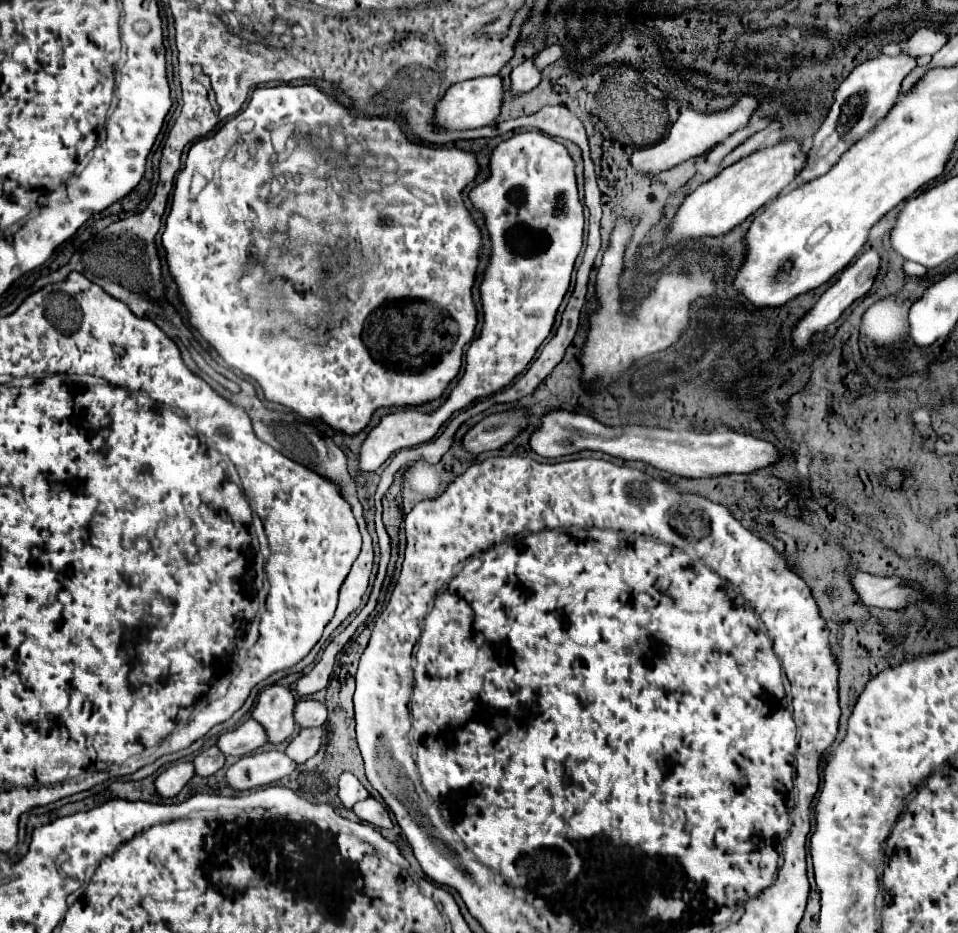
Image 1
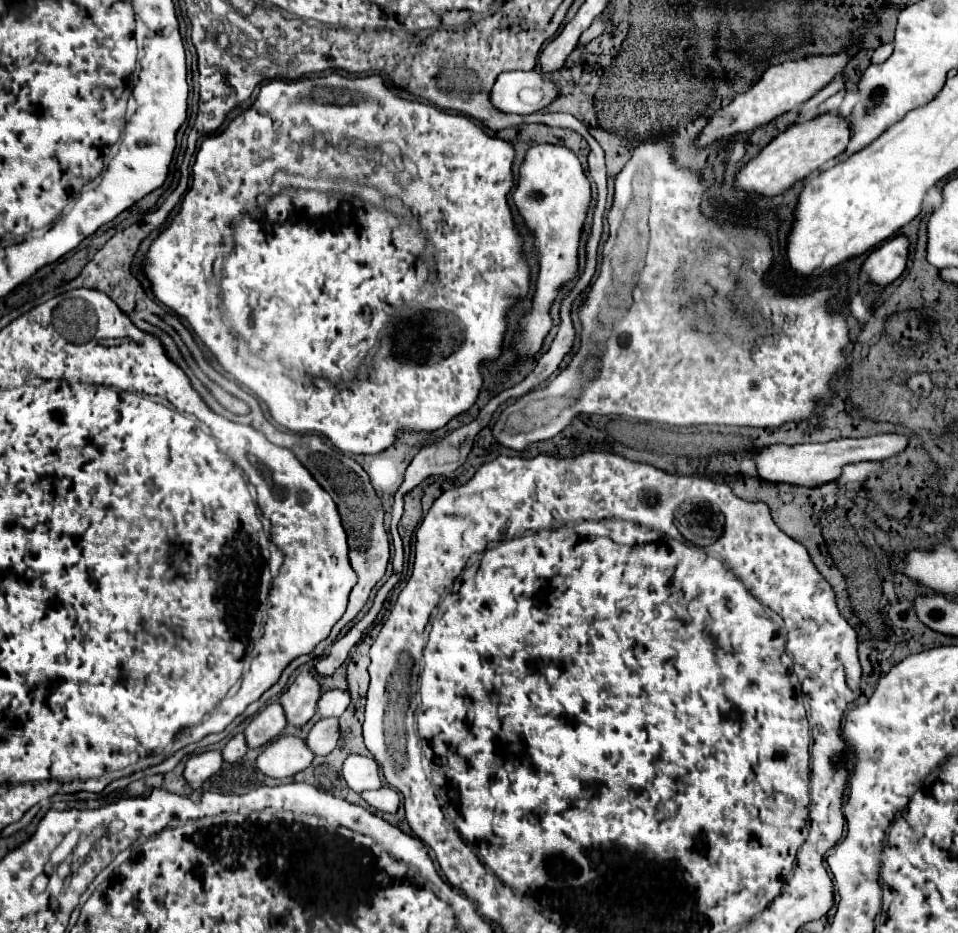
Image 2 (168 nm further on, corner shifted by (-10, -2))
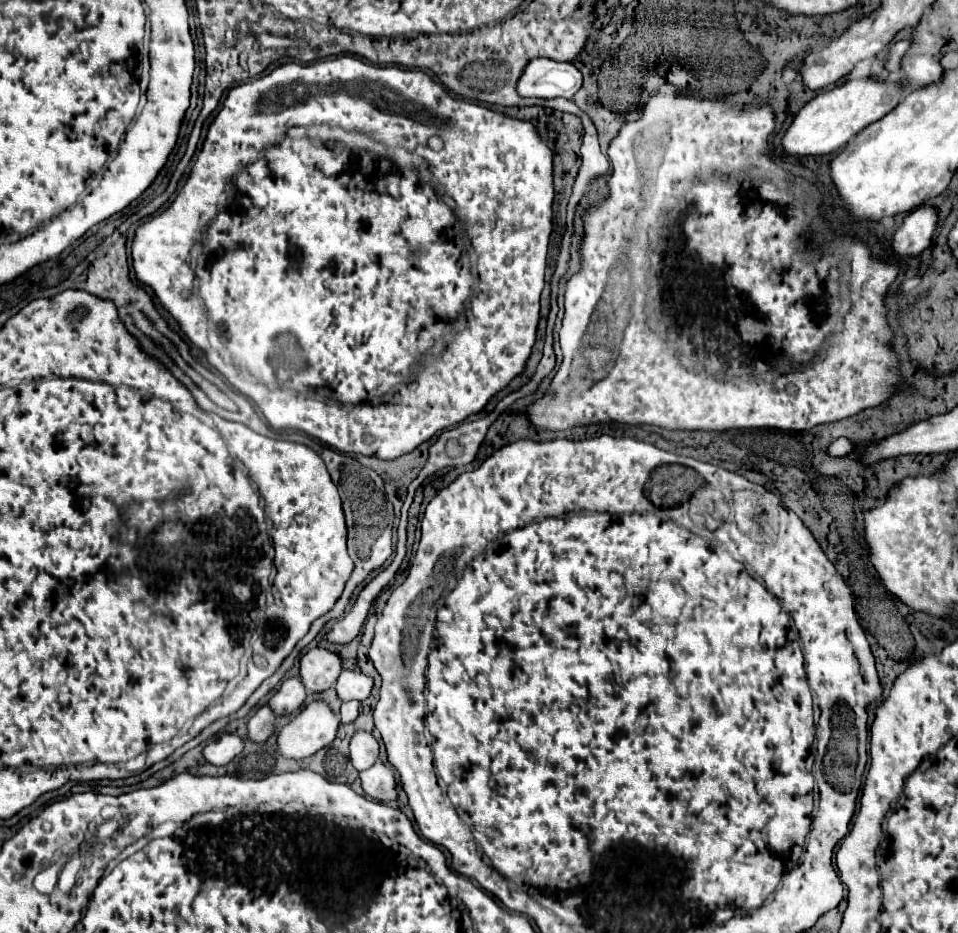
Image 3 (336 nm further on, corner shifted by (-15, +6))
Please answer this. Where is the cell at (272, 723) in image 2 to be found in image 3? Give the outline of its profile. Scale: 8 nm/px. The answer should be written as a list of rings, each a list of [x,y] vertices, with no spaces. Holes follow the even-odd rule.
[[[291,677],[283,681],[281,689],[271,697],[269,705],[279,717],[283,717],[297,711],[305,703],[305,697],[307,697],[307,691],[301,683],[301,677]]]

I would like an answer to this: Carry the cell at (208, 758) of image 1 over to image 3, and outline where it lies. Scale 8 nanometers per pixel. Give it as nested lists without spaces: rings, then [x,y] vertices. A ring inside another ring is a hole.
[[[263,705],[247,723],[249,729],[249,739],[255,743],[263,743],[267,741],[275,729],[277,729],[277,715],[273,713],[273,709],[269,705]]]

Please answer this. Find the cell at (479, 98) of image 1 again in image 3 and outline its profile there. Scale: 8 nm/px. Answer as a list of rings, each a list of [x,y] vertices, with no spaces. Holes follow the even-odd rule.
[[[533,59],[523,77],[519,79],[519,95],[523,97],[565,97],[573,99],[573,95],[581,89],[583,77],[581,71],[573,63],[561,63],[553,59]]]

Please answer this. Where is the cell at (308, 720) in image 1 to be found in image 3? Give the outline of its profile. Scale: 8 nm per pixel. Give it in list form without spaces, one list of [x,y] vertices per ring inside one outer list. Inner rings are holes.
[[[343,669],[339,679],[337,679],[337,695],[343,699],[343,701],[351,701],[351,699],[357,699],[357,701],[365,701],[369,695],[371,695],[371,689],[373,689],[373,677],[371,675],[365,675],[363,671],[357,671],[357,669]]]

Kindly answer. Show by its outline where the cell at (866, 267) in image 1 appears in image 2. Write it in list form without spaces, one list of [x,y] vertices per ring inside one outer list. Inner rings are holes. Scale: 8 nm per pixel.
[[[892,237],[868,255],[868,259],[862,265],[862,273],[866,273],[868,283],[884,289],[902,275],[902,271],[906,269],[906,257],[908,257],[908,239]]]

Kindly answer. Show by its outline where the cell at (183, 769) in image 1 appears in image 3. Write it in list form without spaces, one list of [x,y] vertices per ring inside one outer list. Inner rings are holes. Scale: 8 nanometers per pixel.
[[[223,733],[203,749],[203,755],[213,765],[227,765],[243,751],[243,747],[245,741],[237,733]]]

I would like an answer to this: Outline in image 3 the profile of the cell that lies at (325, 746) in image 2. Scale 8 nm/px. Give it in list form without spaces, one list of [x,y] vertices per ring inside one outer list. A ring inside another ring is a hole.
[[[345,701],[341,707],[341,723],[353,723],[361,711],[361,701]]]

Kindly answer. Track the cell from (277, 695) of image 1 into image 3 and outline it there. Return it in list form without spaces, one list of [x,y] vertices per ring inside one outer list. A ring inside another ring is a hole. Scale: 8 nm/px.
[[[315,647],[301,657],[301,679],[307,693],[323,693],[333,687],[343,665],[341,657],[329,649]]]

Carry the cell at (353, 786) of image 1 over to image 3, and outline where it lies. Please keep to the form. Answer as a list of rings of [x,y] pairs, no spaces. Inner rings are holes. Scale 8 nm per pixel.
[[[357,731],[351,737],[351,763],[357,771],[365,771],[377,761],[379,755],[379,743],[377,739],[367,731]]]

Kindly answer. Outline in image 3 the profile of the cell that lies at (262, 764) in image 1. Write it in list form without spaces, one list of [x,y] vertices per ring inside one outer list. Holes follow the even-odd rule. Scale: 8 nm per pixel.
[[[313,701],[305,709],[301,709],[297,713],[297,717],[279,731],[277,745],[279,745],[279,751],[285,757],[289,757],[289,759],[305,759],[305,757],[317,753],[319,749],[331,745],[331,741],[337,735],[337,729],[339,729],[339,717],[331,711],[329,703],[325,703],[325,701]]]

